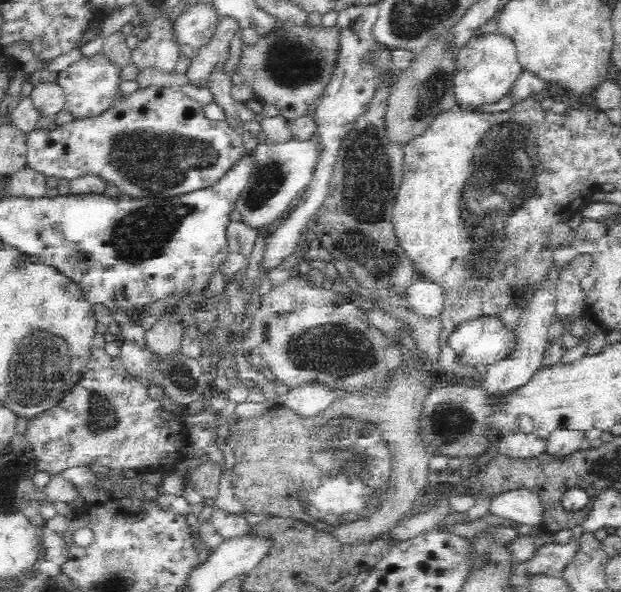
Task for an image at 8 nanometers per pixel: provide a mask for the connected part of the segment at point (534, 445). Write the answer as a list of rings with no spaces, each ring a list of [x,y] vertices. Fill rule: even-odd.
[[[509,433],[498,442],[498,452],[512,460],[526,460],[545,454],[545,439],[538,438],[534,433]]]

